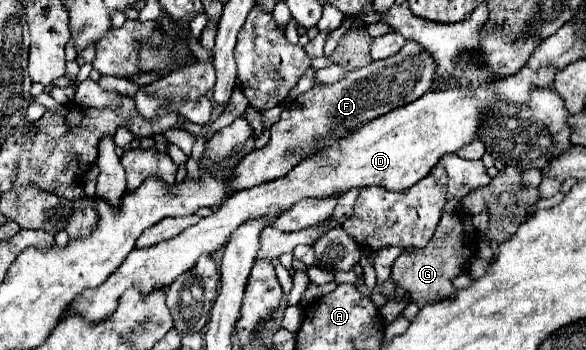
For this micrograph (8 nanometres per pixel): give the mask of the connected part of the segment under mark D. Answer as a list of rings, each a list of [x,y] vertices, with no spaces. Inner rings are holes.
[[[524,66],[518,74],[508,76],[506,80],[496,84],[444,92],[430,90],[414,104],[406,104],[406,108],[396,108],[386,116],[378,116],[378,120],[364,124],[360,130],[354,130],[334,146],[318,152],[314,158],[306,158],[286,176],[264,182],[250,190],[230,194],[212,216],[200,218],[198,224],[186,228],[186,232],[182,232],[180,236],[174,236],[150,248],[132,250],[124,264],[114,274],[110,274],[104,284],[80,292],[68,306],[68,314],[80,314],[82,318],[86,318],[86,322],[98,324],[100,320],[112,316],[124,290],[136,288],[140,294],[150,294],[154,290],[168,288],[180,274],[194,268],[194,262],[198,262],[202,254],[212,256],[214,252],[224,248],[238,226],[256,218],[278,218],[304,198],[332,198],[342,196],[352,188],[366,186],[382,186],[392,192],[402,192],[422,180],[434,168],[440,156],[456,152],[476,136],[480,120],[478,116],[492,100],[504,100],[518,106],[526,104],[534,88],[552,88],[554,74],[556,68],[542,68],[532,72]]]

